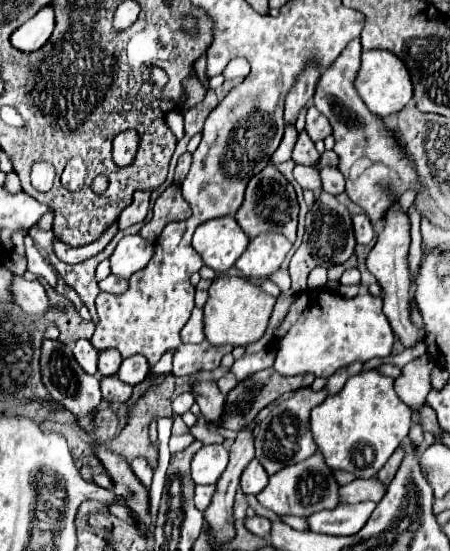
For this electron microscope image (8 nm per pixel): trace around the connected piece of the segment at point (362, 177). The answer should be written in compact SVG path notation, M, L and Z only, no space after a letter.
M353 39L345 51L341 51L339 59L329 65L319 81L313 95L313 105L329 119L333 127L335 147L333 151L339 155L339 171L347 181L347 195L353 203L363 207L365 215L373 225L385 223L385 211L399 201L399 197L407 189L415 189L421 193L421 179L417 175L417 167L407 155L405 147L397 147L393 139L389 139L389 127L377 115L373 115L353 87L355 73L361 63L361 41Z

